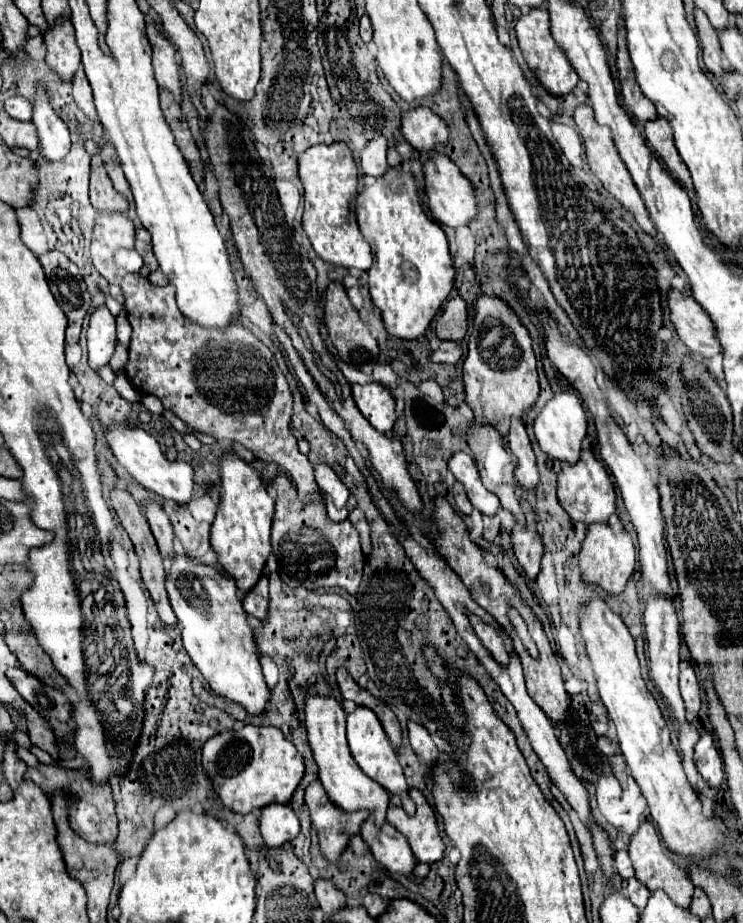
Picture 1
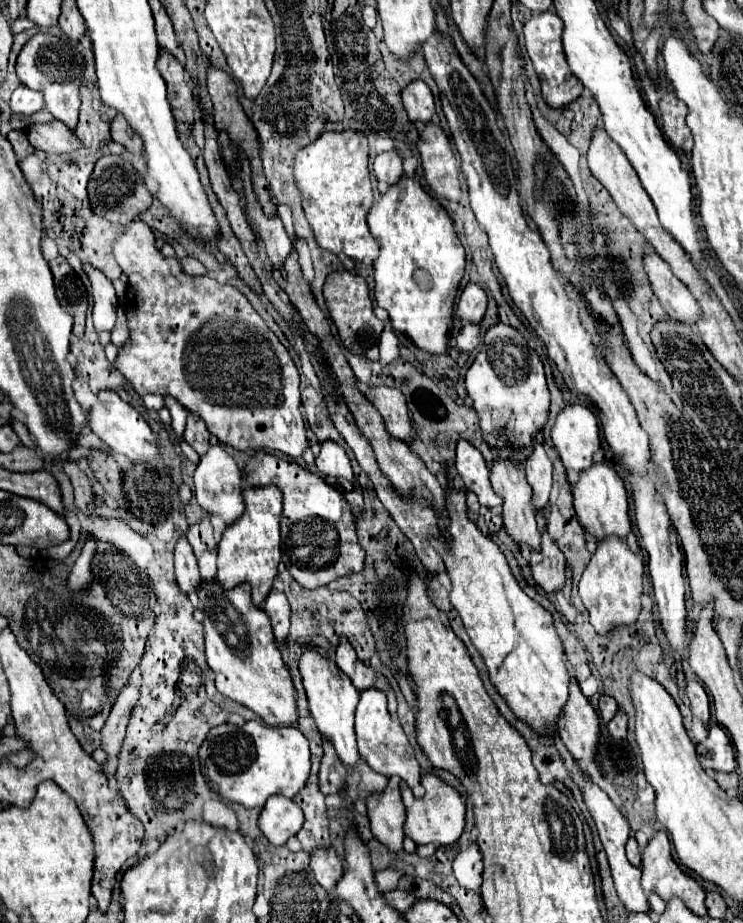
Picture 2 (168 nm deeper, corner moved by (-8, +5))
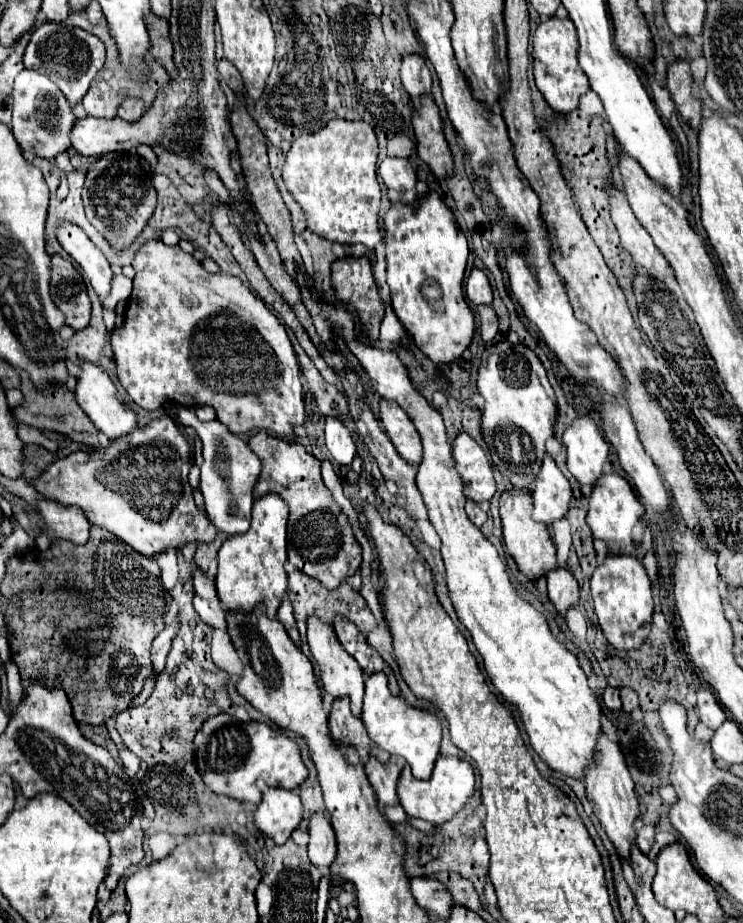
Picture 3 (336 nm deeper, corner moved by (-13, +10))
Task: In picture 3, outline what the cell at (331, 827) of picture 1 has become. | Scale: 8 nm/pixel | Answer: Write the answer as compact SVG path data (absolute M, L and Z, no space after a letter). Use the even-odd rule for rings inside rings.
M346 698L336 700L332 704L330 712L330 736L336 742L336 746L354 746L358 752L362 752L366 758L376 756L382 764L390 760L390 754L384 754L366 734L366 728L360 718L354 718L350 714L350 704Z

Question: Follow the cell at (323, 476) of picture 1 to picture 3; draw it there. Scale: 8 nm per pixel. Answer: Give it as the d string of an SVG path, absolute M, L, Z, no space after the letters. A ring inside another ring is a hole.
M326 418L326 446L338 464L352 464L356 456L356 446L350 432L338 418Z

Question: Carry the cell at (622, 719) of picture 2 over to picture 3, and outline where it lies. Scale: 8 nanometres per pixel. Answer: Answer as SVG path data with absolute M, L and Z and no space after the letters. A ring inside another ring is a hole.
M620 688L620 698L622 698L622 712L630 714L634 708L638 708L638 696L630 688Z

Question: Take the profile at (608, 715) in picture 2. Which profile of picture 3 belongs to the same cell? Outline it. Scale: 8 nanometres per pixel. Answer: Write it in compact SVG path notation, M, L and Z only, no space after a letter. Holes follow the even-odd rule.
M606 686L604 688L604 694L602 694L602 700L604 700L604 706L608 710L620 710L620 692L618 688L612 688L612 686Z

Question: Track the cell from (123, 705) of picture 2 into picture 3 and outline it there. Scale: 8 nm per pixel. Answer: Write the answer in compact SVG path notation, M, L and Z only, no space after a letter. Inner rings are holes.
M178 620L174 622L174 626L164 628L164 630L156 636L156 640L154 640L154 644L152 644L152 652L150 652L150 660L152 660L152 674L150 674L150 678L156 678L156 676L164 670L166 654L168 654L168 650L170 650L170 642L172 642L172 638L176 636L176 632L178 632Z

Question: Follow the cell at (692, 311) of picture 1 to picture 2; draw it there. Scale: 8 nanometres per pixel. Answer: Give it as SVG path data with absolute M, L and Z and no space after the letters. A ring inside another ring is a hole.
M649 245L643 249L643 265L651 281L651 289L661 301L667 315L681 323L695 325L699 317L697 301L693 299L689 289L669 271L669 265Z

